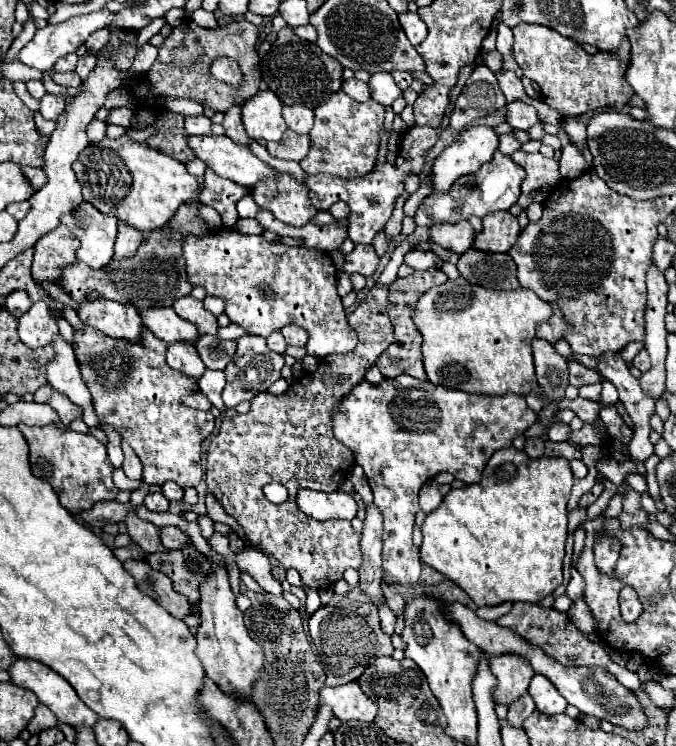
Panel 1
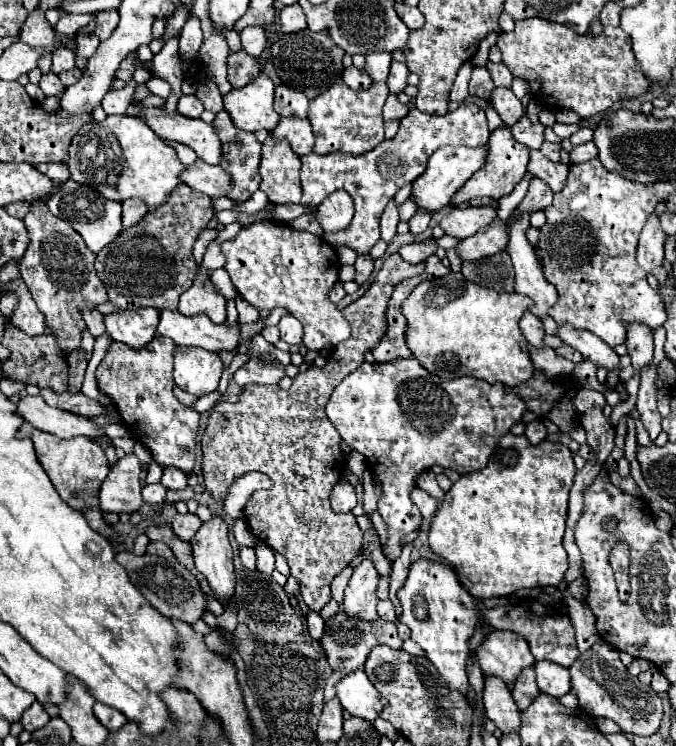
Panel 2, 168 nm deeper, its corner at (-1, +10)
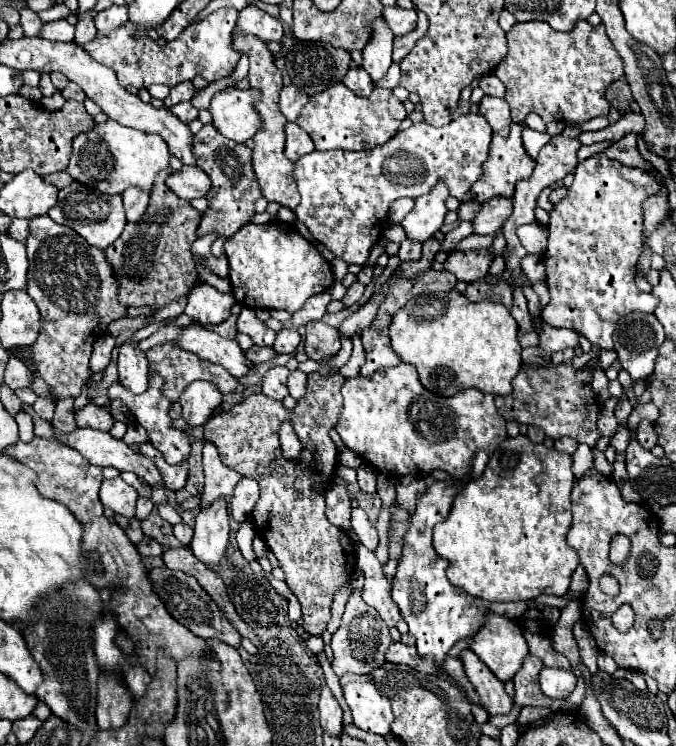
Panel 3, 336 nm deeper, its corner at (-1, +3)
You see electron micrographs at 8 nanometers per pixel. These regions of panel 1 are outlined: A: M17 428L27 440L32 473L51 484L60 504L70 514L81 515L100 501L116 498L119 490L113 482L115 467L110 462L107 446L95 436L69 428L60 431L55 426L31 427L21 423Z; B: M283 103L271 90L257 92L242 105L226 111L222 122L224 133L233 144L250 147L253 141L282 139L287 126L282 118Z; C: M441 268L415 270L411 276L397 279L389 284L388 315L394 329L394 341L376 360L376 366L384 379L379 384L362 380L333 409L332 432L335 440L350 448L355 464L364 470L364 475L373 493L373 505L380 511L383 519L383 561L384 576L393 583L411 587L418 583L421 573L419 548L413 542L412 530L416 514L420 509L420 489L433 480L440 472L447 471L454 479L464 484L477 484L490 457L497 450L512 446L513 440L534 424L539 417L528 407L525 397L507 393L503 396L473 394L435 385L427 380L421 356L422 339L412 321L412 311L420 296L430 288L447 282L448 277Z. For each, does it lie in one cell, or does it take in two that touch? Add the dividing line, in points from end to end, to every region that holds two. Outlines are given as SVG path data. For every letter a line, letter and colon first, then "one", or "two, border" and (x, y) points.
A: one
B: two, border (241, 105), (241, 123), (245, 133), (253, 140)
C: two, border (384, 378), (395, 377), (399, 373), (408, 373), (414, 377), (426, 380)

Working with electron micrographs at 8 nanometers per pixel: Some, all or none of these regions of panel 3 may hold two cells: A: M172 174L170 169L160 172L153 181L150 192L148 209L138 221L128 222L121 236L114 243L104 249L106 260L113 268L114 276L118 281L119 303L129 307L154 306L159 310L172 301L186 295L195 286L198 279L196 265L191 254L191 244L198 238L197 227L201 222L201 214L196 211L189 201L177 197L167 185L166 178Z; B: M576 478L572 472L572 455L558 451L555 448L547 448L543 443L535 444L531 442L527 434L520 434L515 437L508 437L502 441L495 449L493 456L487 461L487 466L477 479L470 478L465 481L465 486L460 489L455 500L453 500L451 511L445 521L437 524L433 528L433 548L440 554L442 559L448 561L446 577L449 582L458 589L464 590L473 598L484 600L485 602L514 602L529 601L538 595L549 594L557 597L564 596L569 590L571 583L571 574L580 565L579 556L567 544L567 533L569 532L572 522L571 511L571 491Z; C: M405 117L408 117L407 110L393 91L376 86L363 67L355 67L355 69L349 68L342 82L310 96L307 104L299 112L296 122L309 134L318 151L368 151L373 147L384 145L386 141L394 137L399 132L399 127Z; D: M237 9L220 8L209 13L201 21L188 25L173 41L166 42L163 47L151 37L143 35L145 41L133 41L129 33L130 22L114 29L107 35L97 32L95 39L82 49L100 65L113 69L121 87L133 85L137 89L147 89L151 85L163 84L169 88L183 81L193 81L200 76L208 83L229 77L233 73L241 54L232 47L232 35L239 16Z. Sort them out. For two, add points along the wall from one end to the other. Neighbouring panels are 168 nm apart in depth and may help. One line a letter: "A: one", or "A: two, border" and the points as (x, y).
A: one
B: one
C: two, border (341, 82), (359, 96), (367, 96), (375, 85)
D: one

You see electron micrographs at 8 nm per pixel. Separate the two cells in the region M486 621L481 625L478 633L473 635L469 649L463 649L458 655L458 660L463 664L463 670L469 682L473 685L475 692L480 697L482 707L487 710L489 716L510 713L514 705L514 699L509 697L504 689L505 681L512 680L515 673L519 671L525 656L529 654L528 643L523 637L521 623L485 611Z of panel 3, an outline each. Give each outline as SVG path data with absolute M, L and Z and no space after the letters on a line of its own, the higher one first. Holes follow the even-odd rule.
M485 611L486 621L484 625L481 625L478 633L473 635L473 640L469 649L491 669L494 676L497 676L497 680L505 683L505 681L512 680L515 673L519 671L525 656L529 654L528 643L523 637L523 628L521 623L498 615L497 613L491 613L491 611Z
M463 649L458 655L458 660L463 664L465 675L489 716L510 713L514 699L509 697L504 689L504 683L497 680L491 669L471 649Z

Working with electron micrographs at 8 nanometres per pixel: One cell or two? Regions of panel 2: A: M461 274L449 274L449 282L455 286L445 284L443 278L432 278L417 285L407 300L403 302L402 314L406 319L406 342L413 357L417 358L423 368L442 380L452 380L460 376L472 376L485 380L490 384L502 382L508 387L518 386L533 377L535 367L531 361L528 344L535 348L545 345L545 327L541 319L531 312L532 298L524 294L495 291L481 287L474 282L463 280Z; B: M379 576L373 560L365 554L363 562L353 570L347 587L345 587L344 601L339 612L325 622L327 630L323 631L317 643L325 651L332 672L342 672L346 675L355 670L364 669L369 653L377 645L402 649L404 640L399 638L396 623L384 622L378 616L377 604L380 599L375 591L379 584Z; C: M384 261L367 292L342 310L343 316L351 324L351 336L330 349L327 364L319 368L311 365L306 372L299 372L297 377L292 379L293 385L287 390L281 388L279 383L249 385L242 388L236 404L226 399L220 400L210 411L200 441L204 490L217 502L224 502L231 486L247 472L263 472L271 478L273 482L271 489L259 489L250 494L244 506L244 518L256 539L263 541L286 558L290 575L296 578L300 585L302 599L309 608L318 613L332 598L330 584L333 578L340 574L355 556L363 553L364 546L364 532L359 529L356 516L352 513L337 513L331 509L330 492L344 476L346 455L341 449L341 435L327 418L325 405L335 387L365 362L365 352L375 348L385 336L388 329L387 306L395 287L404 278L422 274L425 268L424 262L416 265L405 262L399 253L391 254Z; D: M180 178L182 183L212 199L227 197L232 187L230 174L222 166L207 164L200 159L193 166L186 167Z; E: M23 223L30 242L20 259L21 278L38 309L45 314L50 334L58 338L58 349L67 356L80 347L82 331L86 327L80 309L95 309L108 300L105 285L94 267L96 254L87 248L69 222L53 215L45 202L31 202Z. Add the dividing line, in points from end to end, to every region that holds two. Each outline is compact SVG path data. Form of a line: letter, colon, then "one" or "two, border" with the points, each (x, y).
A: two, border (528, 311), (522, 315), (518, 322), (520, 331), (528, 343)
B: two, border (342, 605), (344, 611), (351, 619), (368, 621), (378, 619)
C: one
D: one
E: one

